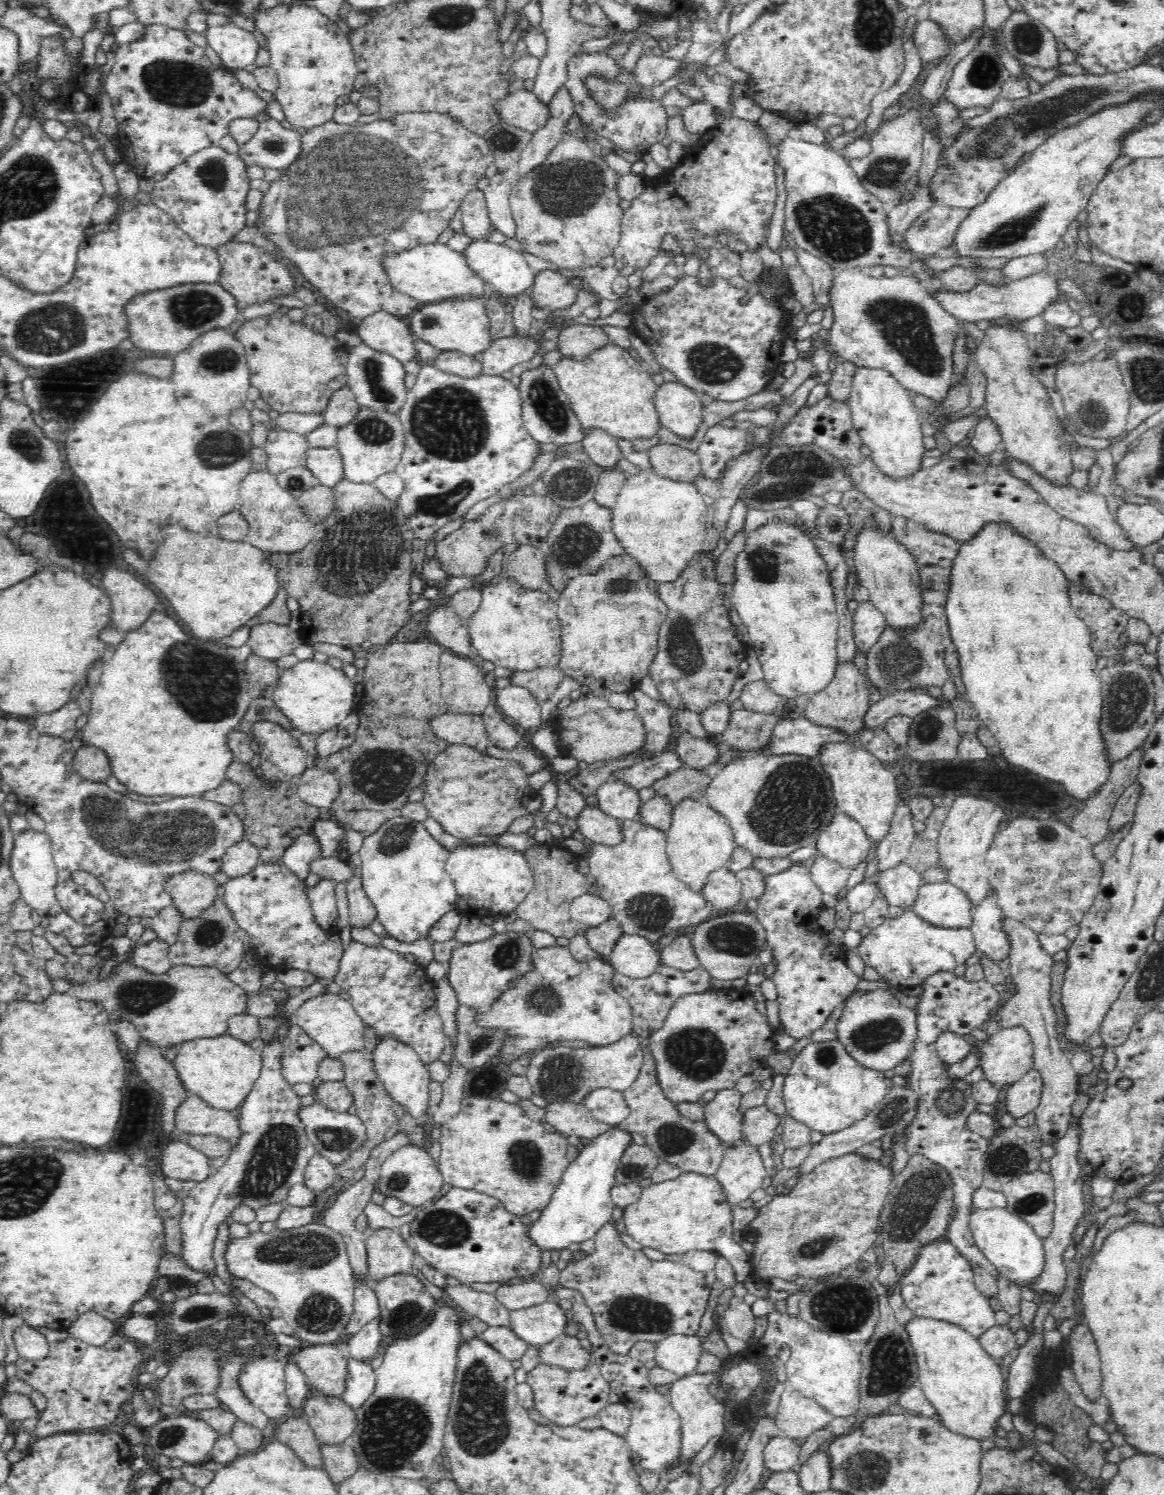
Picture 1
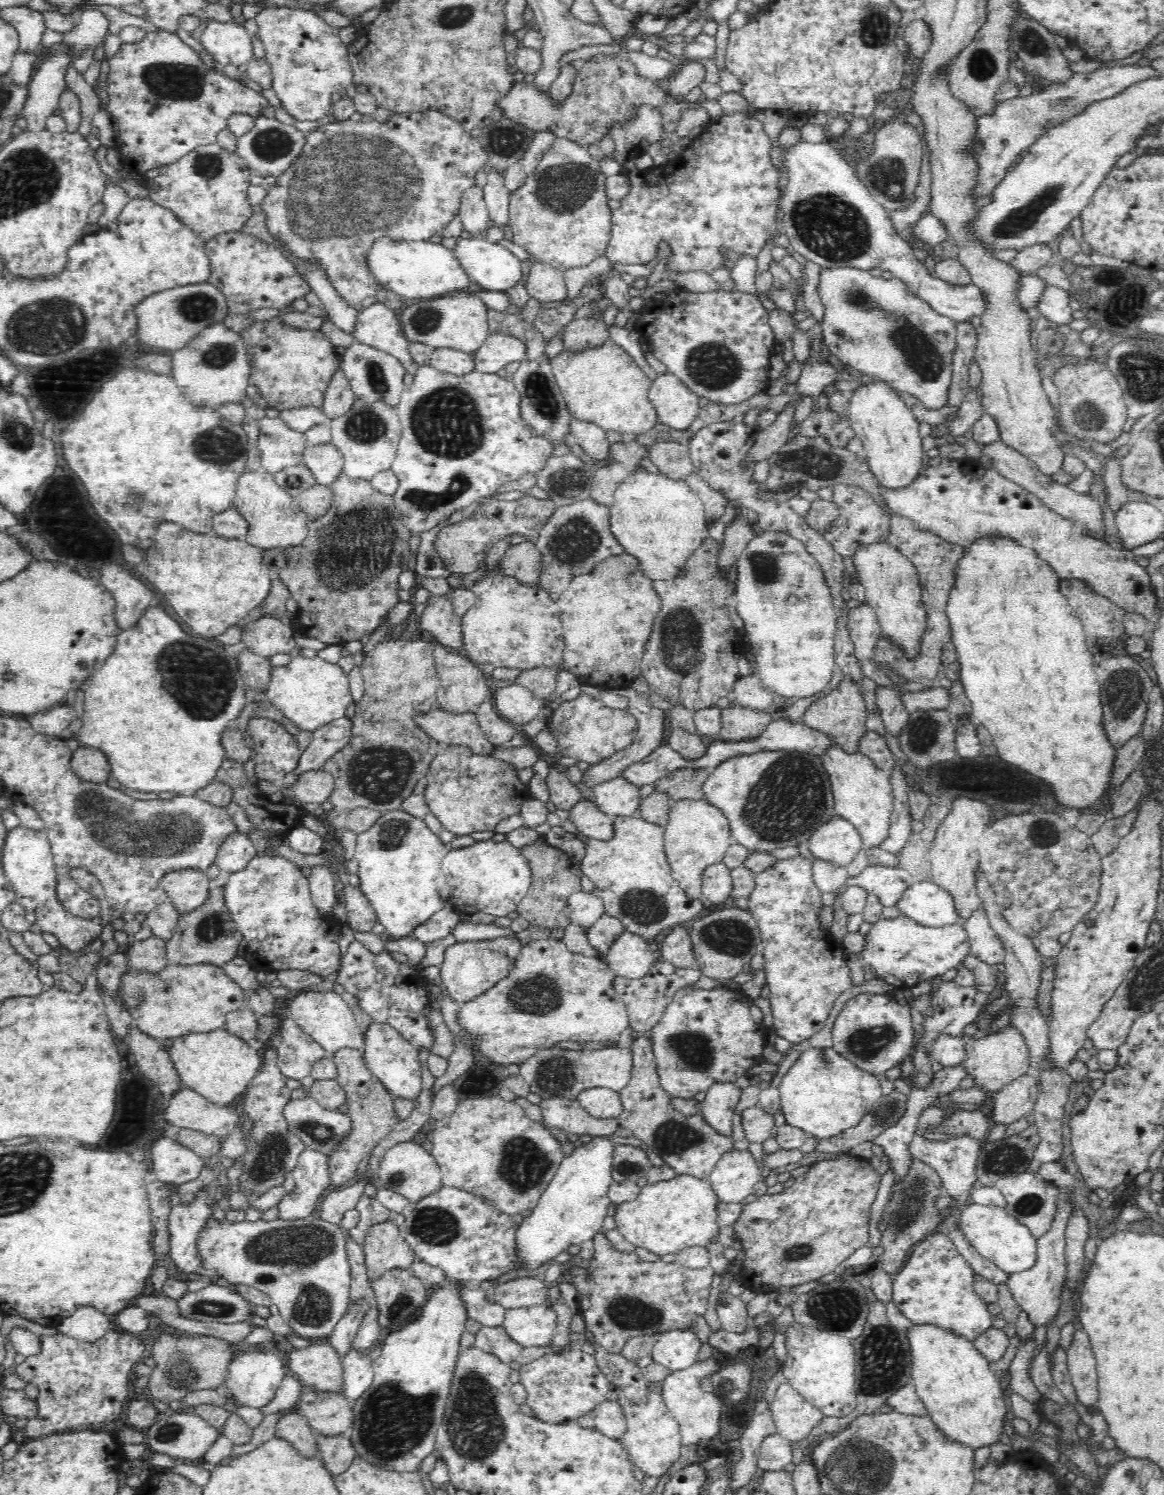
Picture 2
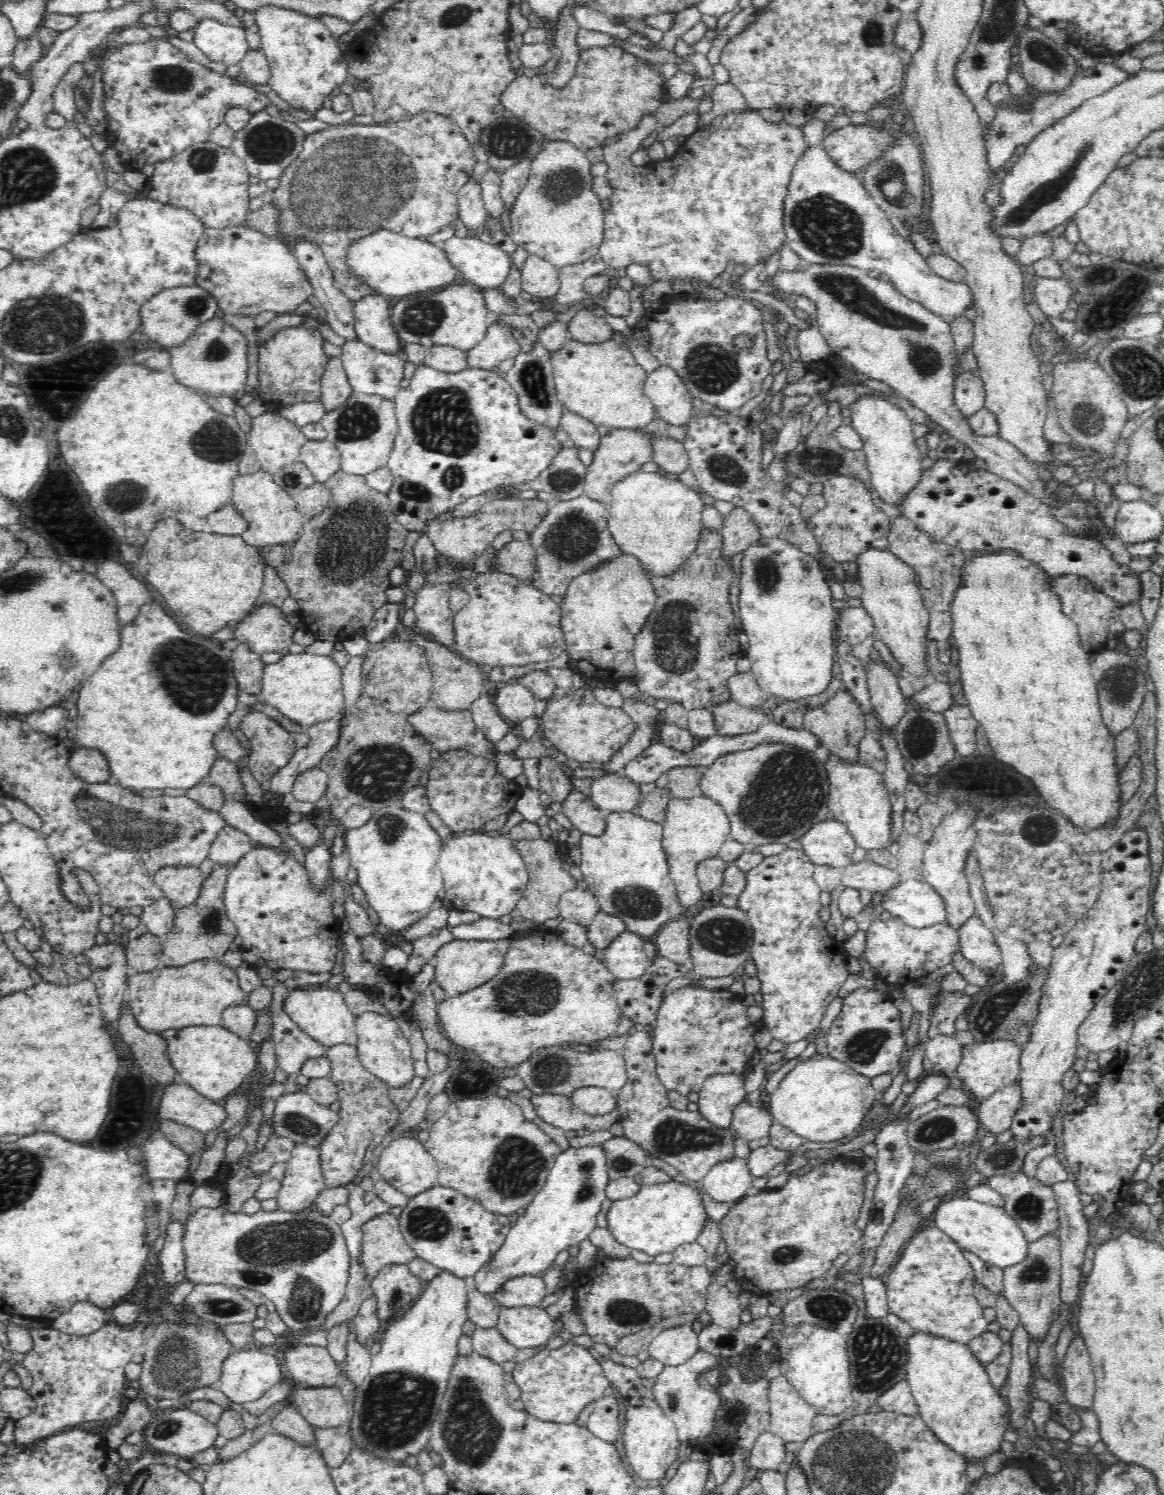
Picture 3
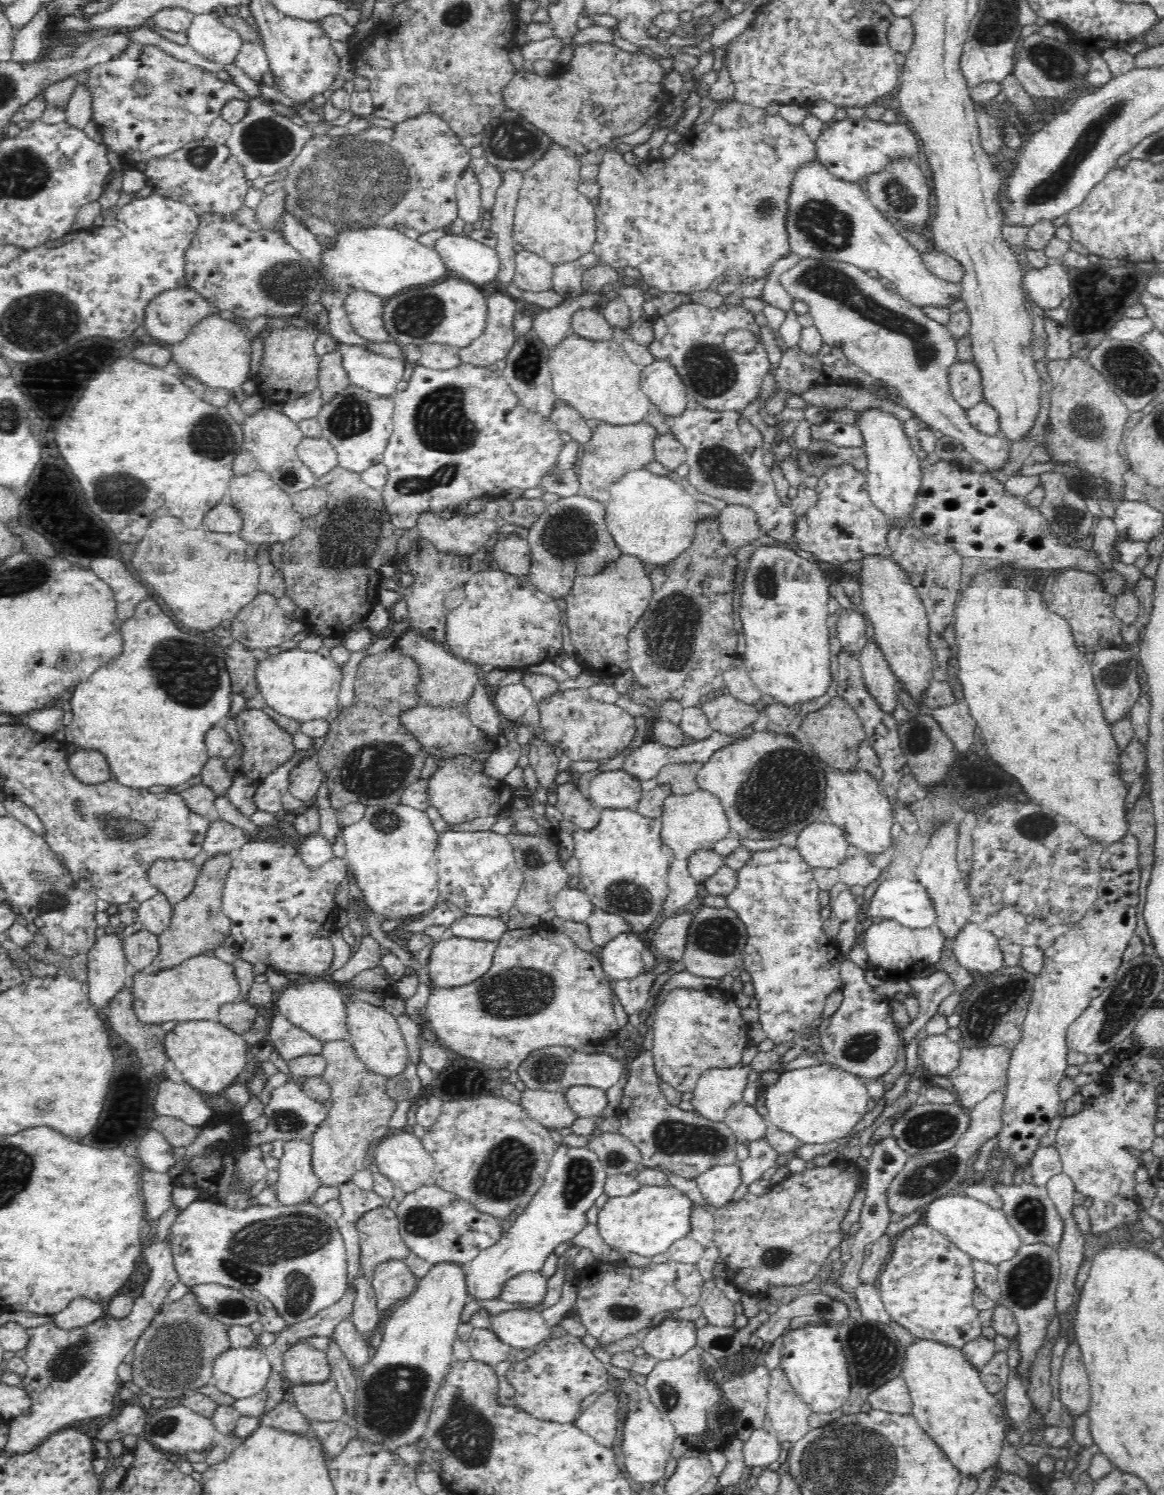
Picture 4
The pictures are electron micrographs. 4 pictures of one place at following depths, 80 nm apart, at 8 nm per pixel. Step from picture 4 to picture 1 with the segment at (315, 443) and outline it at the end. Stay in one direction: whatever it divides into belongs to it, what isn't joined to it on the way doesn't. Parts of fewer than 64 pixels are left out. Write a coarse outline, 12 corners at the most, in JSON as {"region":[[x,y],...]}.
{"region":[[336,446],[309,447],[306,467],[324,486],[344,478]]}

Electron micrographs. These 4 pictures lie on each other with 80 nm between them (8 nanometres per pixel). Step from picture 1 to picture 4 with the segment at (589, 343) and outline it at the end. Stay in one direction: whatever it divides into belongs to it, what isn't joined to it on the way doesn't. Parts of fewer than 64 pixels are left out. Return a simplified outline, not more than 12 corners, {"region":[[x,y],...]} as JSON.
{"region":[[598,307],[578,310],[572,332],[610,341],[613,329]]}

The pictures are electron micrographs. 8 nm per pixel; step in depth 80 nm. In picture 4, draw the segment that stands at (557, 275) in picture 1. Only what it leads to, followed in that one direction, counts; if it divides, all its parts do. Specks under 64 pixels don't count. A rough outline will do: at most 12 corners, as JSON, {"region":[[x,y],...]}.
{"region":[[528,250],[514,256],[524,291],[552,290],[554,265]]}

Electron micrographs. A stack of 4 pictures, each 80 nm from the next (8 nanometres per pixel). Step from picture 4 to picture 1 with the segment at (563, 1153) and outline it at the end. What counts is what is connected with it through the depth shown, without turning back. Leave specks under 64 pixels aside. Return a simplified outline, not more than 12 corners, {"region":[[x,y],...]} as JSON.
{"region":[[615,1127],[579,1147],[526,1236],[544,1254],[610,1222],[632,1142]]}

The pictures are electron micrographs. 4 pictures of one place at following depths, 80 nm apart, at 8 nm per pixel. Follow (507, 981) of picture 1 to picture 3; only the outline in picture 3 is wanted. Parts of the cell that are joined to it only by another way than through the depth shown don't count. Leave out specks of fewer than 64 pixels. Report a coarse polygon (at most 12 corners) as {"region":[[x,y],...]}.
{"region":[[452,940],[434,954],[446,995],[494,976],[507,940]]}

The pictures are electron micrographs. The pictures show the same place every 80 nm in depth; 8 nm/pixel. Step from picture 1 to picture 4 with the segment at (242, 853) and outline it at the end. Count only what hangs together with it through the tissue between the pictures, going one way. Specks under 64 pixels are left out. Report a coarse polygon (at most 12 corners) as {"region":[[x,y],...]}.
{"region":[[210,816],[201,846],[232,854],[248,840],[242,828]]}

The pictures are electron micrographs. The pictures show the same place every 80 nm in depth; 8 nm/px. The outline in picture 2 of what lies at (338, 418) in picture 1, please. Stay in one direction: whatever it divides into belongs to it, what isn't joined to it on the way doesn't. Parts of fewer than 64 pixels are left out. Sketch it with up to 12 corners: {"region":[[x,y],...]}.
{"region":[[342,367],[324,389],[327,418],[346,412],[355,399]]}

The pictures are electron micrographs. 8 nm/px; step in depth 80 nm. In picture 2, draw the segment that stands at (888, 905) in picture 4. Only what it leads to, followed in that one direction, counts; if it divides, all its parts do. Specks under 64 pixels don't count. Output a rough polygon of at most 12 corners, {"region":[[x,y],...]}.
{"region":[[908,885],[893,905],[918,926],[962,923],[951,896]]}

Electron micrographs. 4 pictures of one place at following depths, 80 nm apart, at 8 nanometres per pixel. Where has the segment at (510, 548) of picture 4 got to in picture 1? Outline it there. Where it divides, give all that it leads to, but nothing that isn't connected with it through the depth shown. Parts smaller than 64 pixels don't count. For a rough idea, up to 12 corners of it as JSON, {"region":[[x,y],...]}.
{"region":[[518,544],[506,572],[527,589],[546,580],[539,547]]}

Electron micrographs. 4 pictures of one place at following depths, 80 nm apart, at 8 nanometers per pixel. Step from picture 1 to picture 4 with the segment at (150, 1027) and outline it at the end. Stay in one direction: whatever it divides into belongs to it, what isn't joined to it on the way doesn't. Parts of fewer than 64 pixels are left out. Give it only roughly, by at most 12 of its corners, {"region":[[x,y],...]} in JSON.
{"region":[[212,953],[131,979],[144,1023],[217,1020],[241,999]]}

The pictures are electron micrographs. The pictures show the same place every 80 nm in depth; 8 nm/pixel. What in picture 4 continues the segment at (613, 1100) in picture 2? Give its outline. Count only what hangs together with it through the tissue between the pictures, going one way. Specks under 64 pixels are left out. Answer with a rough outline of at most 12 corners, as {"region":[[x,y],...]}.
{"region":[[569,1086],[563,1094],[578,1117],[596,1119],[606,1091]]}

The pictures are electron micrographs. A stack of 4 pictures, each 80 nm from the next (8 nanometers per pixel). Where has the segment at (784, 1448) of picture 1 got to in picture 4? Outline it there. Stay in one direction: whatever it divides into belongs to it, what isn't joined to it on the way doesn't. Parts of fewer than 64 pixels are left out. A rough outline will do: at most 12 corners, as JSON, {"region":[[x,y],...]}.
{"region":[[756,1428],[742,1444],[746,1466],[763,1470],[778,1461],[781,1443]]}

